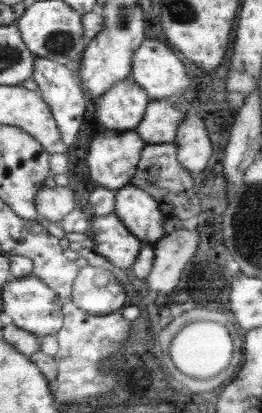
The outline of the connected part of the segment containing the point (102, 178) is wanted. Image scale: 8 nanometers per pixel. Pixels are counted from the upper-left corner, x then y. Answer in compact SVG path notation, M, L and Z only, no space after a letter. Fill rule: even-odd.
M106 128L106 131L94 136L92 145L90 145L90 153L86 157L90 177L98 186L106 187L110 191L124 187L134 177L138 161L141 159L141 151L145 145L145 141L136 131L114 131Z

